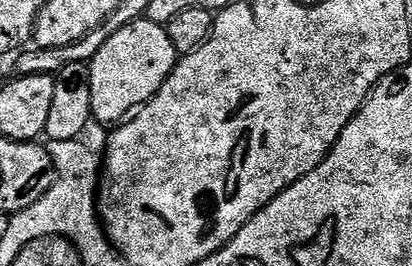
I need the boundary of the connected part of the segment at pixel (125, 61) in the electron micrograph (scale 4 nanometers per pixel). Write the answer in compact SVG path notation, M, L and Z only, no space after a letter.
M142 17L119 29L99 53L87 64L91 85L93 119L101 123L120 124L154 99L178 61L168 30L160 23Z

